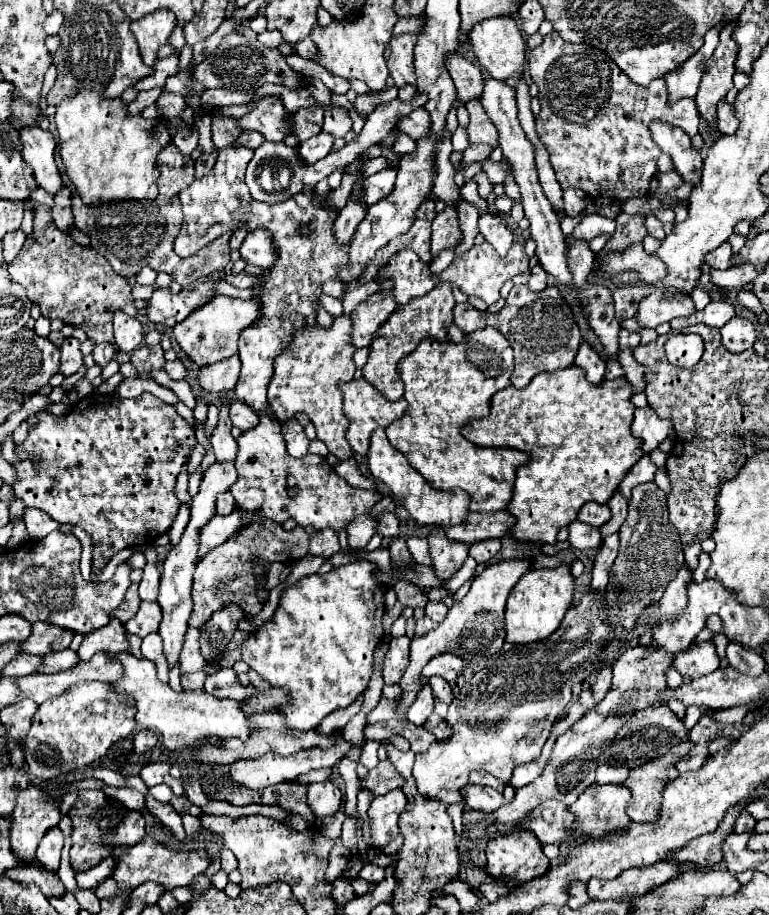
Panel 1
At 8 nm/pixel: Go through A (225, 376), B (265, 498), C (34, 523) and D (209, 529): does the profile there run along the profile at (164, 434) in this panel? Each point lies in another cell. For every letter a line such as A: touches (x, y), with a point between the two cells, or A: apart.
A: apart
B: apart
C: touches (45, 514)
D: apart

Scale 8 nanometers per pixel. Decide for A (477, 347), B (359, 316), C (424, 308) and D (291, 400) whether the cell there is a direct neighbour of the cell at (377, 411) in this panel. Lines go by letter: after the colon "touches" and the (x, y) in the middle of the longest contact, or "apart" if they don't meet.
A: touches (403, 413)
B: apart
C: touches (380, 392)
D: touches (345, 415)

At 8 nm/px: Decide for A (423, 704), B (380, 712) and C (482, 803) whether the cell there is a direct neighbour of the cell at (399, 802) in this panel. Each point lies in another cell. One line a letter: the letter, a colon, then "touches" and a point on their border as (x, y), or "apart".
A: apart
B: apart
C: apart

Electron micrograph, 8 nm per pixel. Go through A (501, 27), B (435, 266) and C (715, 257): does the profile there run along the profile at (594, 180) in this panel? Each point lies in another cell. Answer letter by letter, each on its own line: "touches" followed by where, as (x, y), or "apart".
A: touches (526, 58)
B: apart
C: apart

